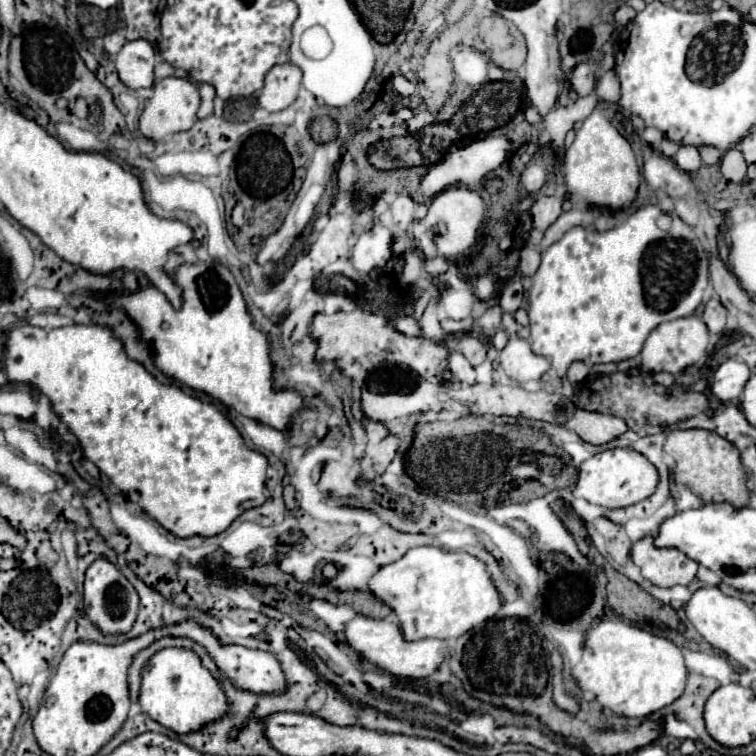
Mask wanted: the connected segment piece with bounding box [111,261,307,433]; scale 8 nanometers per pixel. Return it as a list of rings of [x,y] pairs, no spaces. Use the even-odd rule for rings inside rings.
[[[201,261],[197,265],[183,265],[175,271],[175,281],[183,289],[183,307],[179,311],[167,301],[167,297],[155,287],[141,287],[139,293],[115,293],[111,295],[123,303],[127,315],[139,325],[143,341],[155,345],[155,365],[169,377],[185,383],[191,389],[203,391],[227,407],[235,409],[239,415],[253,419],[257,423],[269,425],[281,433],[291,429],[293,419],[303,411],[305,399],[295,389],[275,389],[273,385],[273,361],[271,361],[271,339],[265,331],[257,329],[243,293],[233,277],[233,273],[221,263]]]

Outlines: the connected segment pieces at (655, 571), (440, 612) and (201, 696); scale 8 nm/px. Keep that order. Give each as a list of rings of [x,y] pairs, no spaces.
[[[653,537],[637,541],[631,549],[631,559],[641,569],[641,575],[657,587],[689,585],[699,567],[677,549],[657,549]]]
[[[437,547],[409,549],[399,561],[381,567],[369,581],[369,589],[399,617],[407,641],[427,637],[457,639],[479,623],[495,617],[503,607],[503,597],[483,561],[469,553],[443,551]]]
[[[165,647],[155,653],[153,669],[143,671],[139,705],[141,711],[147,711],[157,723],[179,735],[201,731],[229,711],[229,701],[219,681],[203,667],[201,659],[185,647]]]

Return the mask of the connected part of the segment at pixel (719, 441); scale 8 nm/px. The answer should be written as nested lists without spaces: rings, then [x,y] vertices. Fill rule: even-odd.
[[[677,429],[667,435],[665,453],[677,461],[675,481],[687,485],[695,495],[703,499],[703,503],[727,501],[733,507],[749,505],[749,475],[739,459],[739,449],[721,435],[703,429]]]

